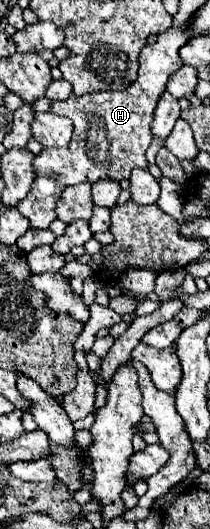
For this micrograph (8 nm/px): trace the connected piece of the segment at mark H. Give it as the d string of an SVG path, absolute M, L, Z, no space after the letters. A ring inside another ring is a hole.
M172 26L166 32L158 34L156 44L146 44L142 48L138 78L126 90L106 90L84 96L70 94L68 100L52 102L50 112L58 116L68 116L74 124L74 136L70 146L44 148L32 162L36 170L36 180L28 196L16 206L18 212L30 220L30 228L48 230L50 222L56 220L56 202L60 200L66 186L80 182L94 184L98 180L120 182L122 178L130 178L130 172L134 168L148 168L146 148L152 142L152 114L166 88L168 78L182 66L178 50L190 38L192 36L184 36Z

